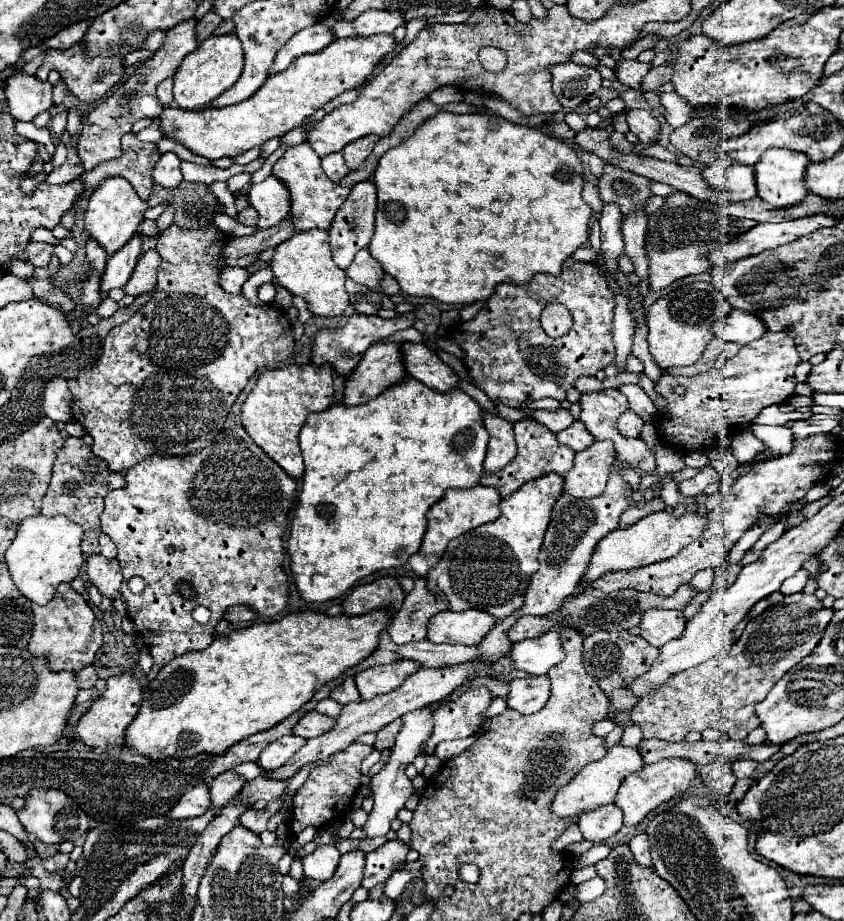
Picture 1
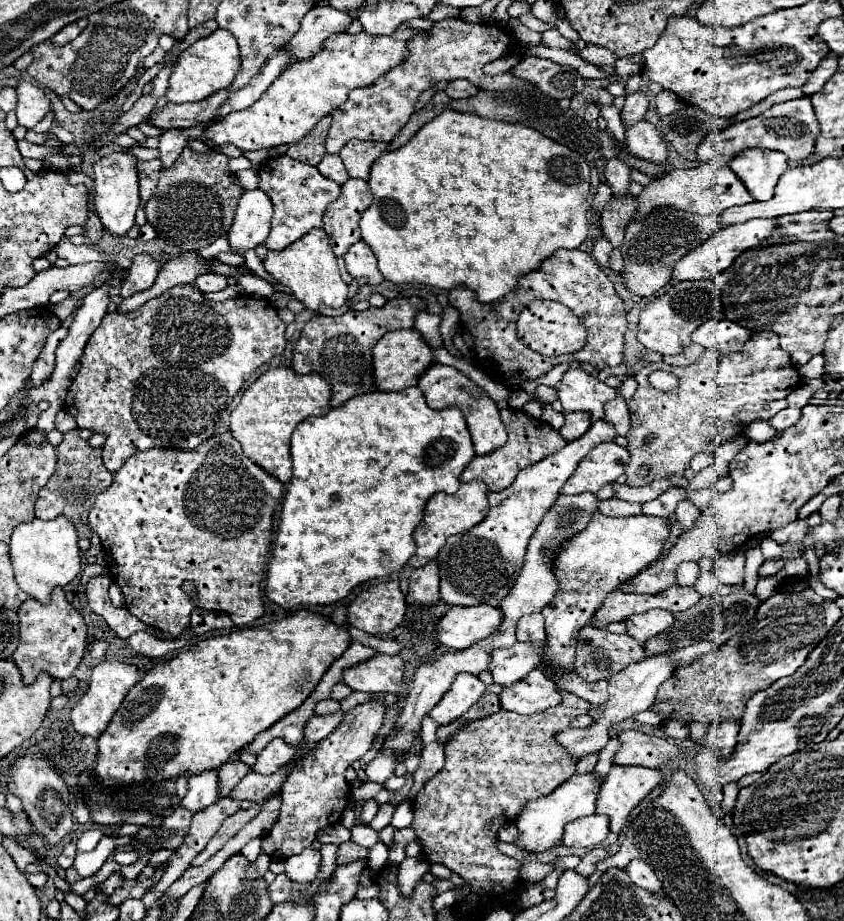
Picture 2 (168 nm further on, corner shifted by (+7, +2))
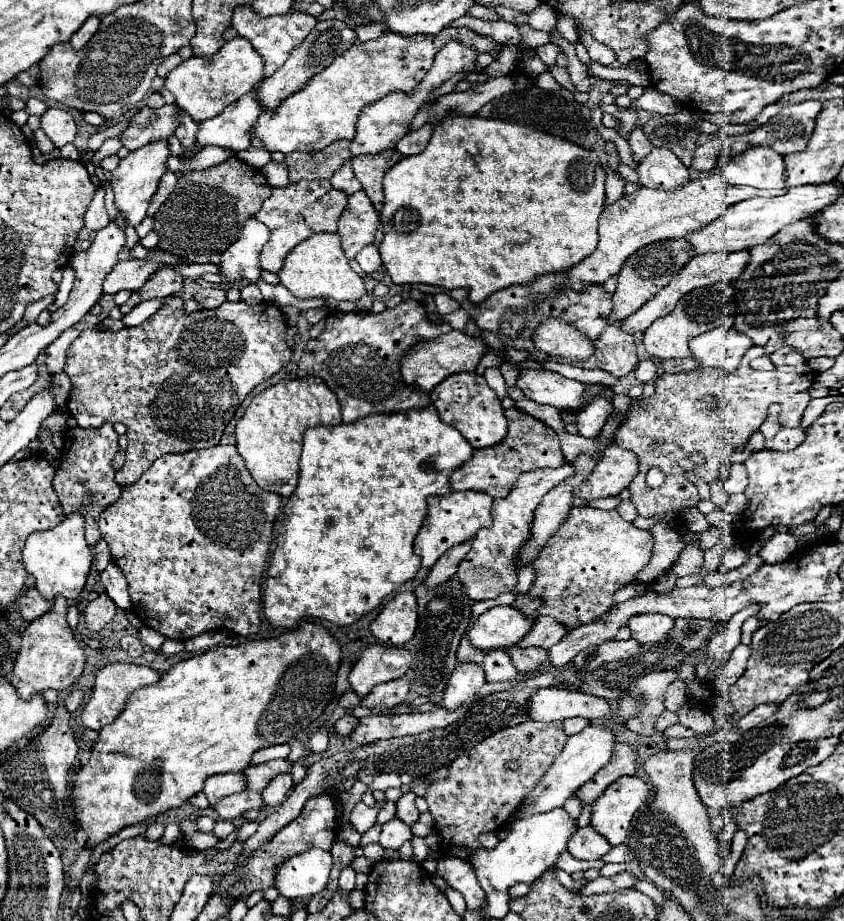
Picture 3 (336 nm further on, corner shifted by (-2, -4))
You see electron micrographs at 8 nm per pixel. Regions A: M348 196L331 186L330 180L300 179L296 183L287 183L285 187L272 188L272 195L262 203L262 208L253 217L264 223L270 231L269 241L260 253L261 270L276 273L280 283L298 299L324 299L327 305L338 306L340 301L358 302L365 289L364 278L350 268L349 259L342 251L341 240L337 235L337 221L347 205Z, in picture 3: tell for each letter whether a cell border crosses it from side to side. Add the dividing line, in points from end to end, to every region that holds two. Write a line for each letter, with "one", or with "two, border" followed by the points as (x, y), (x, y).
A: two, border (336, 232), (314, 232), (302, 240), (283, 259), (277, 273)

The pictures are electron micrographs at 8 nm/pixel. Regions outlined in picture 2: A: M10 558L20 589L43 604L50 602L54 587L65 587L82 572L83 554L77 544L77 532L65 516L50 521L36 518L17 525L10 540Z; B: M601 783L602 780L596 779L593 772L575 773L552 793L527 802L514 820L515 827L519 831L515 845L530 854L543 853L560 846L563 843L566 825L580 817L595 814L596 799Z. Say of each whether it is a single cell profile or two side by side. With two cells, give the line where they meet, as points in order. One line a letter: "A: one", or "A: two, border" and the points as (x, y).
A: one
B: one

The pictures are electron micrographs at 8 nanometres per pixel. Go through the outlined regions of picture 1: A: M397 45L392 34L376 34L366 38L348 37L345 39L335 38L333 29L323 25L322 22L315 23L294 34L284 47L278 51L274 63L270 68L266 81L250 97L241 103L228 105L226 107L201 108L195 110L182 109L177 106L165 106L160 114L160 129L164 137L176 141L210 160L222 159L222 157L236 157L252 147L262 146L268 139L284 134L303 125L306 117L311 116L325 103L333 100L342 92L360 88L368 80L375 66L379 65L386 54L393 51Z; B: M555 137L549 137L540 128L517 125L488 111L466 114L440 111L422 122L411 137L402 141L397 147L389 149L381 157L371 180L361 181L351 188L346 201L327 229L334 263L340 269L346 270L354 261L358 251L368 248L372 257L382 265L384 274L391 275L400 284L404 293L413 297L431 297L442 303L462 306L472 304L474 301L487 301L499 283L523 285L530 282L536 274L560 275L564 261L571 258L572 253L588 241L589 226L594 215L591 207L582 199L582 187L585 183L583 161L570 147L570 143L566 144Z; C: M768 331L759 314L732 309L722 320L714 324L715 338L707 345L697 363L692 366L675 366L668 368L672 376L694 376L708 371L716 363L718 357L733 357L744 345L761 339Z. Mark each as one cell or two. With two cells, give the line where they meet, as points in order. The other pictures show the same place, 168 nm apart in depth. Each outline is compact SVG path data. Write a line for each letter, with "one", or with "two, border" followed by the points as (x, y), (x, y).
A: two, border (335, 40), (321, 50), (301, 54), (282, 70), (269, 74)
B: two, border (371, 179), (376, 189), (376, 210), (373, 234), (367, 247)
C: two, border (715, 337), (718, 336), (724, 340), (739, 342), (743, 345)

